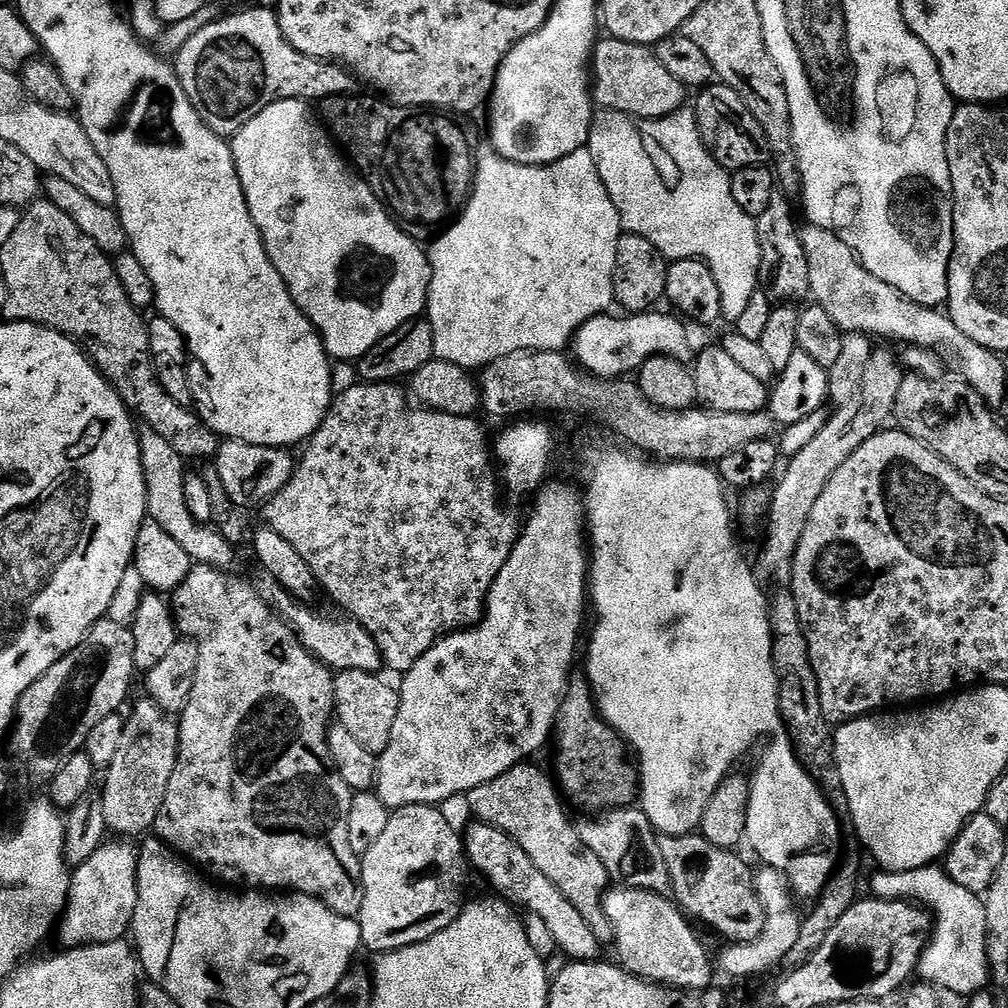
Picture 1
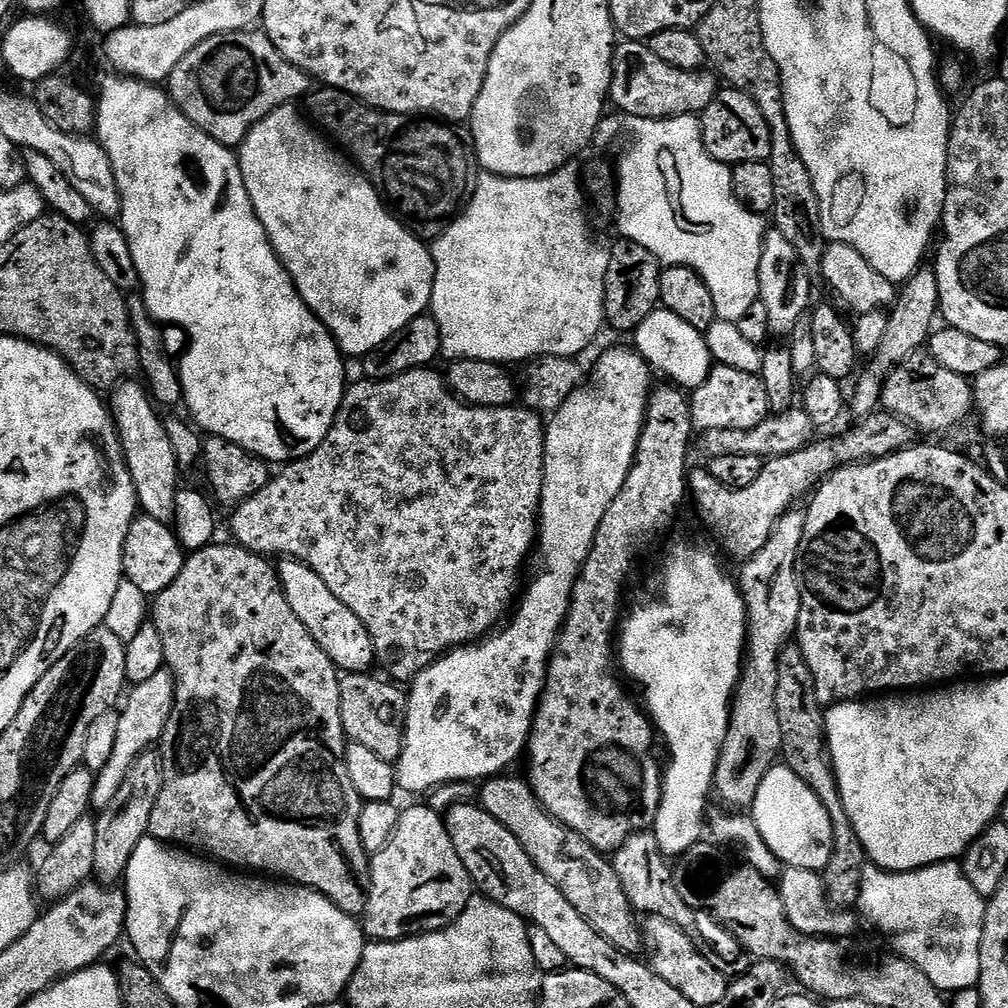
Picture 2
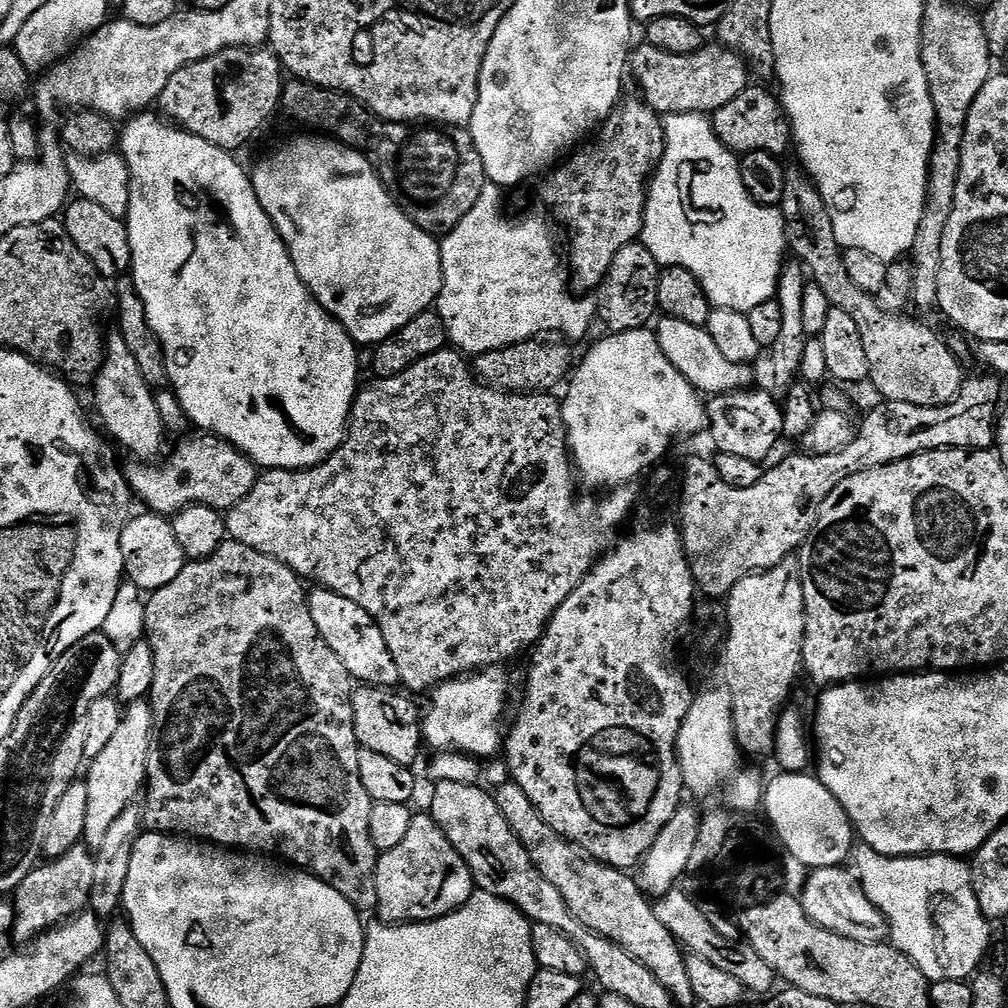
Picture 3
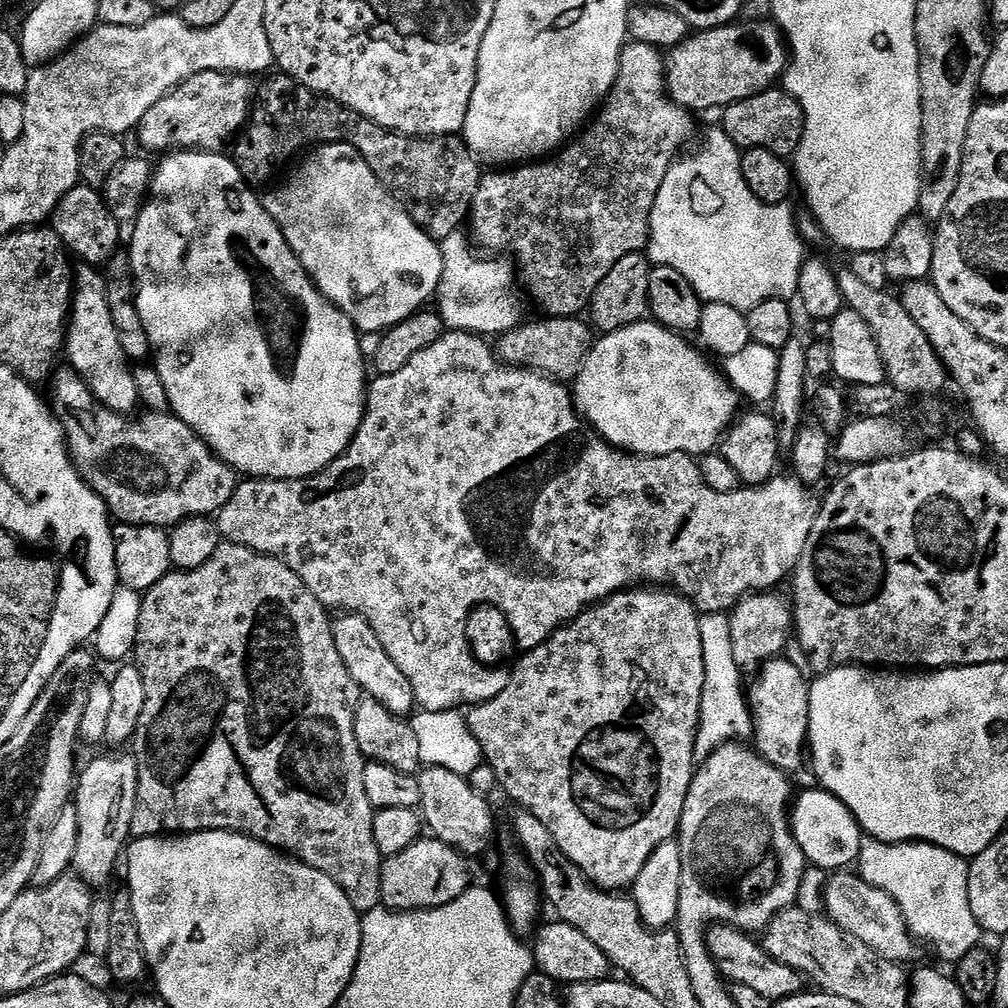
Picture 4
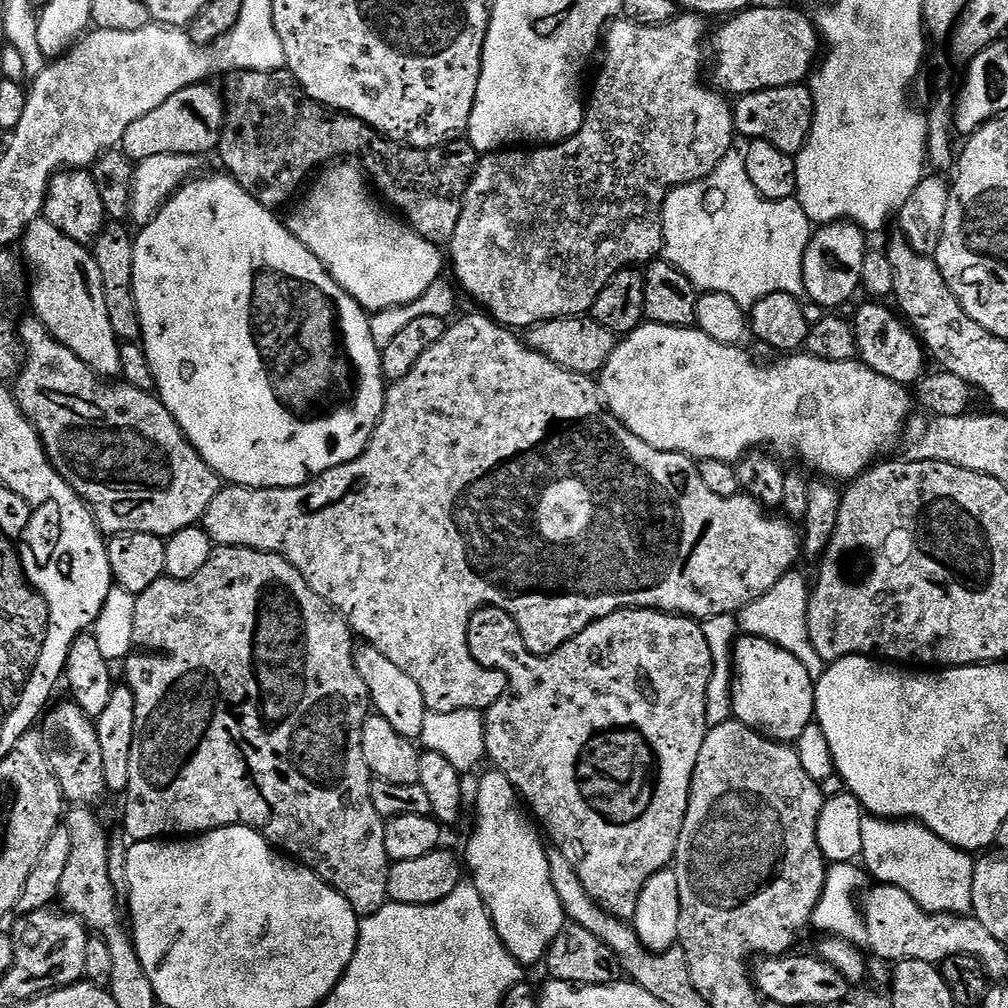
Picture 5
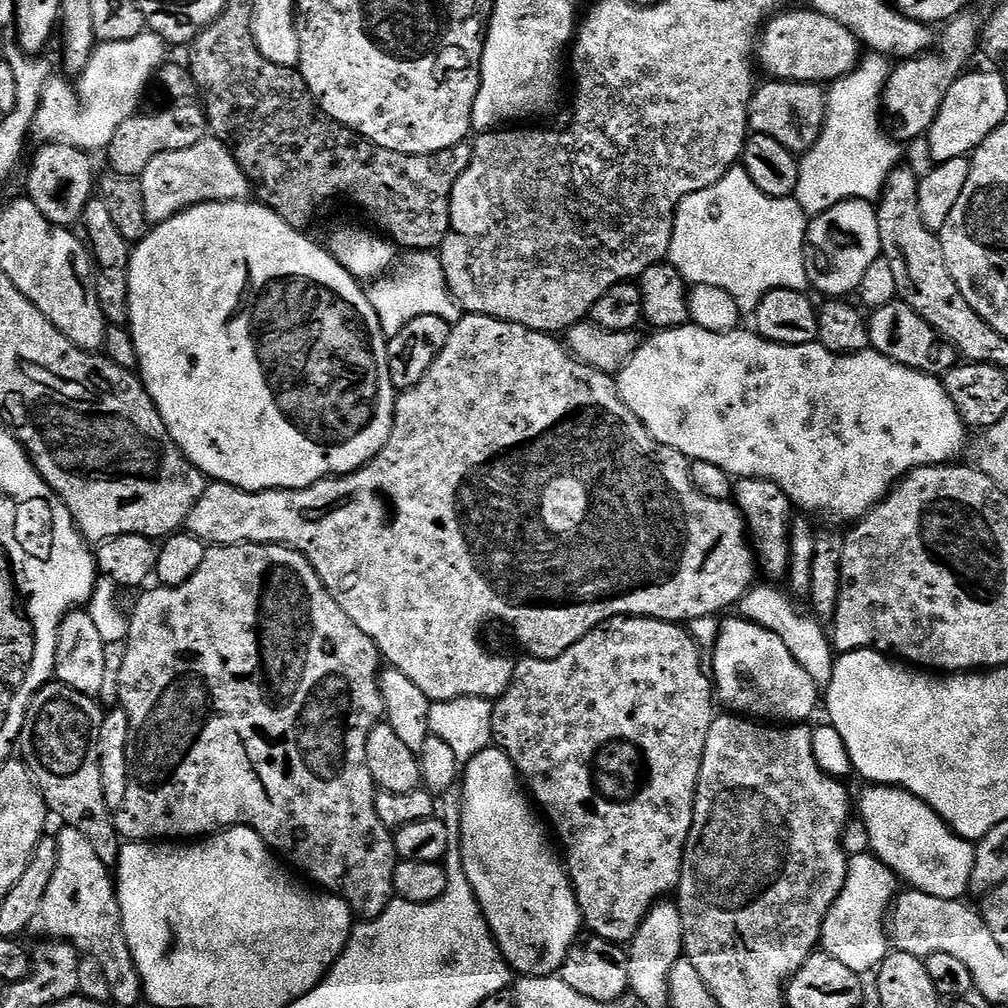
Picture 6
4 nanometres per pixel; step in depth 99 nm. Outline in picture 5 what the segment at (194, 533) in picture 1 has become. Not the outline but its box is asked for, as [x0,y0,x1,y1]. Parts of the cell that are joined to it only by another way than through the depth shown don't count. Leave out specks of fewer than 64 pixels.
[22,219,120,378]

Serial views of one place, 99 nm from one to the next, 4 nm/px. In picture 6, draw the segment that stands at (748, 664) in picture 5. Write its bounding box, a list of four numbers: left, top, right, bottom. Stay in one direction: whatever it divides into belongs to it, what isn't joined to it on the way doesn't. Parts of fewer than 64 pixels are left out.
[710,614,821,726]

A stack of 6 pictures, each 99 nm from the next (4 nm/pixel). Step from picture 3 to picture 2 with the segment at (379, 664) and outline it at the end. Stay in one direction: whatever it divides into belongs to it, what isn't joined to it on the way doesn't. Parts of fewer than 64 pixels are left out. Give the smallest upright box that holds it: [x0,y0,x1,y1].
[278,558,377,674]

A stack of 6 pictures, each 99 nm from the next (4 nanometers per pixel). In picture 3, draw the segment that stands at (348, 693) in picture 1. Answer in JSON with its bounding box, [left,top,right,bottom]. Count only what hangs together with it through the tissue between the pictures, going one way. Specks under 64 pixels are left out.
[352,686,422,768]

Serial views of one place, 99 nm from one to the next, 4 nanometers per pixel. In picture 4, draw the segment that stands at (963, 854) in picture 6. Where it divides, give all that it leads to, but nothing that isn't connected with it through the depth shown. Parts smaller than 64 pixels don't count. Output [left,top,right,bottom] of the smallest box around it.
[858,835,982,961]

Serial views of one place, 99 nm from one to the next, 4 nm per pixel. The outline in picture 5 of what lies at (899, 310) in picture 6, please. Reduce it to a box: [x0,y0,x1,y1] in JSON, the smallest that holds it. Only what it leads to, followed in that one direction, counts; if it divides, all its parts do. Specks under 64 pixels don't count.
[854,302,926,386]

